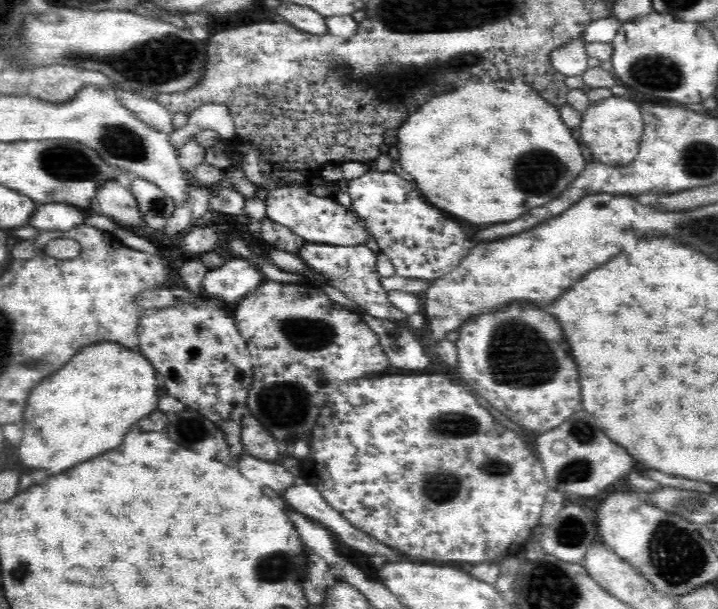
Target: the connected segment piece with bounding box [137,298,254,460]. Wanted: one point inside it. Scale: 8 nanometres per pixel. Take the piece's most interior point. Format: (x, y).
(202, 360)

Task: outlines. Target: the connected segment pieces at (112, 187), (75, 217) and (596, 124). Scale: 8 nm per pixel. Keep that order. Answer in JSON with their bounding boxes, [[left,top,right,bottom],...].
[[94,180,143,230],[31,204,85,231],[579,95,644,165]]

